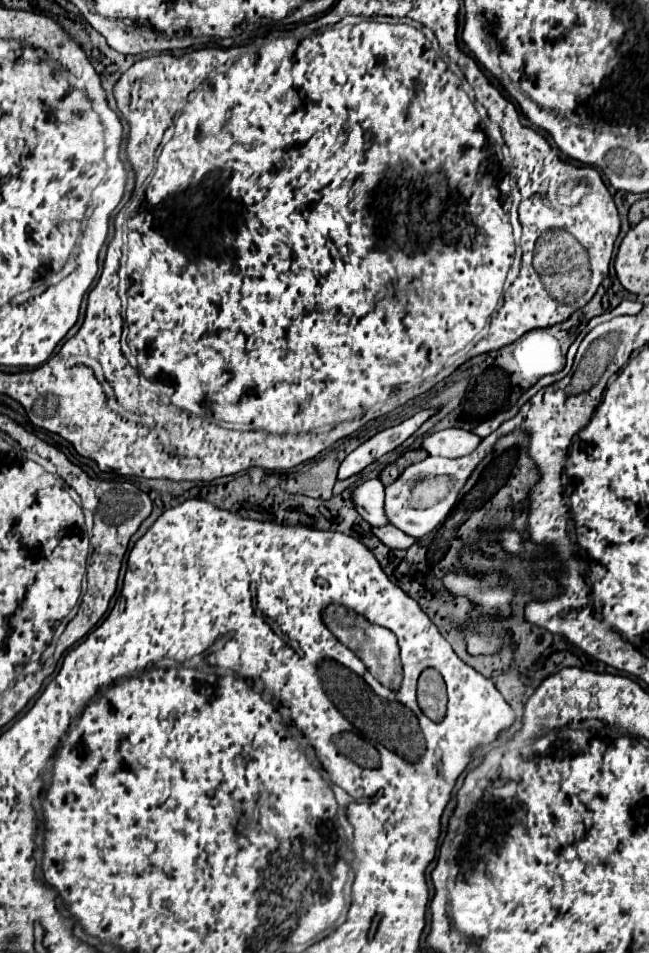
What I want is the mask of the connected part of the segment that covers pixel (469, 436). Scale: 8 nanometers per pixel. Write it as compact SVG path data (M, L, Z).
M444 429L438 433L426 435L422 441L422 447L430 455L438 455L438 457L464 457L464 455L470 455L480 445L480 441L482 439L472 431Z

